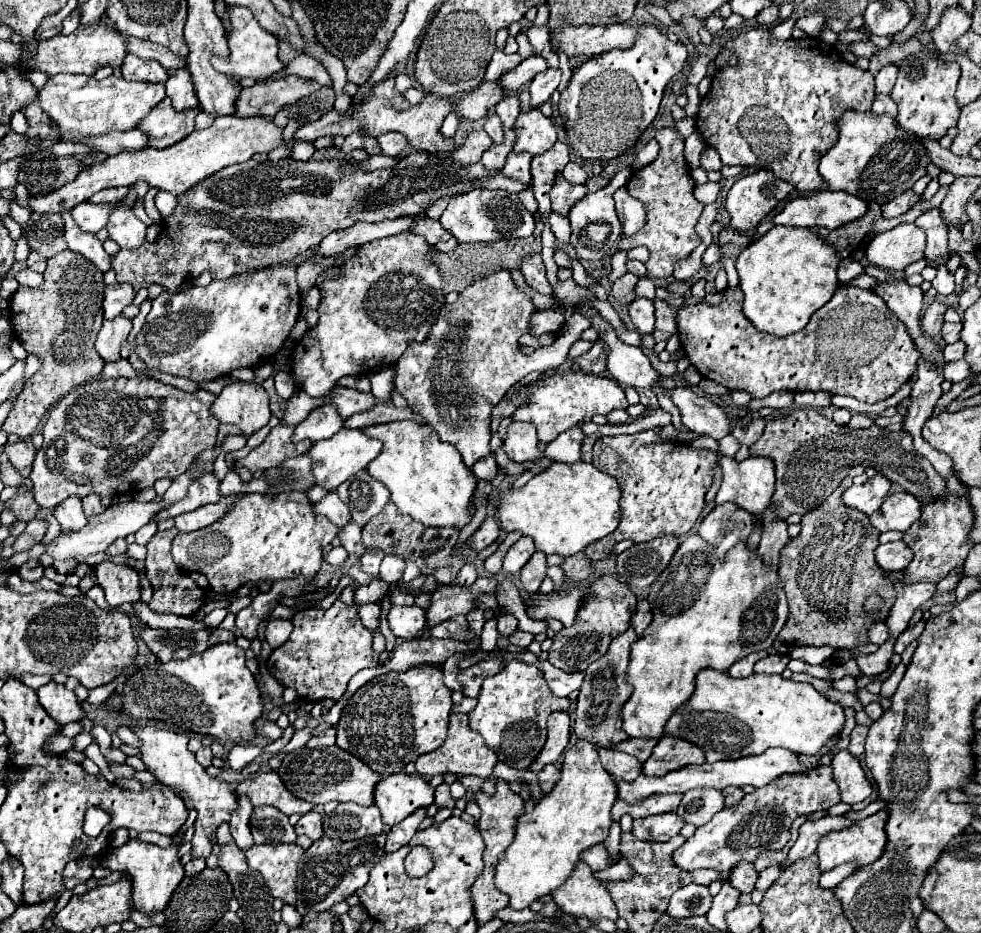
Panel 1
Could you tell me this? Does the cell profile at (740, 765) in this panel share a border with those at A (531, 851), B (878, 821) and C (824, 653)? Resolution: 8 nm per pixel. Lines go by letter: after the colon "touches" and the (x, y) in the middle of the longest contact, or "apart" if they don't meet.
A: touches (615, 786)
B: apart
C: apart

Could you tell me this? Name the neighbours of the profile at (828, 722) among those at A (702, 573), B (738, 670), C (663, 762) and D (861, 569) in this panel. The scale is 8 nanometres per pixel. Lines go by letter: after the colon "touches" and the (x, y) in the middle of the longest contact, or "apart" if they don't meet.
A: touches (692, 692)
B: touches (739, 677)
C: touches (689, 741)
D: apart

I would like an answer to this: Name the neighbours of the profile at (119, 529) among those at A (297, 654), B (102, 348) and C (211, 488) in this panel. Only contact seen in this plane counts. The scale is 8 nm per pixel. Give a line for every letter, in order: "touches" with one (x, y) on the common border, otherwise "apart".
A: apart
B: apart
C: touches (175, 500)

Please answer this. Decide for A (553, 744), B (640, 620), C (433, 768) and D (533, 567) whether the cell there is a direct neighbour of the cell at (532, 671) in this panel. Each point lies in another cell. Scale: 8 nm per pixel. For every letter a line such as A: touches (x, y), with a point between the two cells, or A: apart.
A: touches (546, 733)
B: apart
C: touches (481, 738)
D: apart

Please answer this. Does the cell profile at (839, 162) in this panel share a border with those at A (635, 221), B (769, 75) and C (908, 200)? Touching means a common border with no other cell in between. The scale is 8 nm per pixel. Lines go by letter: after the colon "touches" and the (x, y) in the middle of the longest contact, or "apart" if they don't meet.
A: apart
B: touches (836, 140)
C: touches (896, 197)

